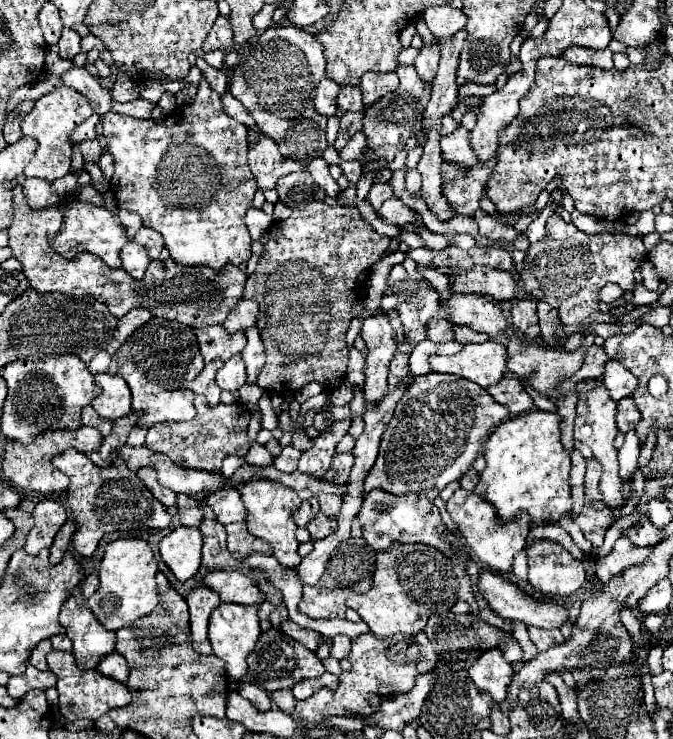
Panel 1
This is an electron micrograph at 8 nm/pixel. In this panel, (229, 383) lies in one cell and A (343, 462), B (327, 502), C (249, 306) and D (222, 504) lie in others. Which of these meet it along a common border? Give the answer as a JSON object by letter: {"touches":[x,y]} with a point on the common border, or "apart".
{"A":"apart","B":"apart","C":"apart","D":"apart"}

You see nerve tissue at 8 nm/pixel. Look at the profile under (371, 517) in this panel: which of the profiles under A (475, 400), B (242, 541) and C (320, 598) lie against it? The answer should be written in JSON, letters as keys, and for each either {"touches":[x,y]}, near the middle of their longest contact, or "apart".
{"A":{"touches":[400,493]},"B":"apart","C":{"touches":[368,544]}}

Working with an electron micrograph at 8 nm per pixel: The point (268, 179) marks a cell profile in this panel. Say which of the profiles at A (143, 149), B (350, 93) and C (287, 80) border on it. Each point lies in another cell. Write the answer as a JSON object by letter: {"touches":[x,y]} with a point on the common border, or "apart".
{"A":{"touches":[248,161]},"B":"apart","C":{"touches":[280,149]}}

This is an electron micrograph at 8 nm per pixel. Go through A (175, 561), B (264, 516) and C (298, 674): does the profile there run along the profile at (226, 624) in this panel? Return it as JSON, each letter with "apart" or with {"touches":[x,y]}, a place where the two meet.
{"A":"apart","B":"apart","C":{"touches":[249,653]}}

